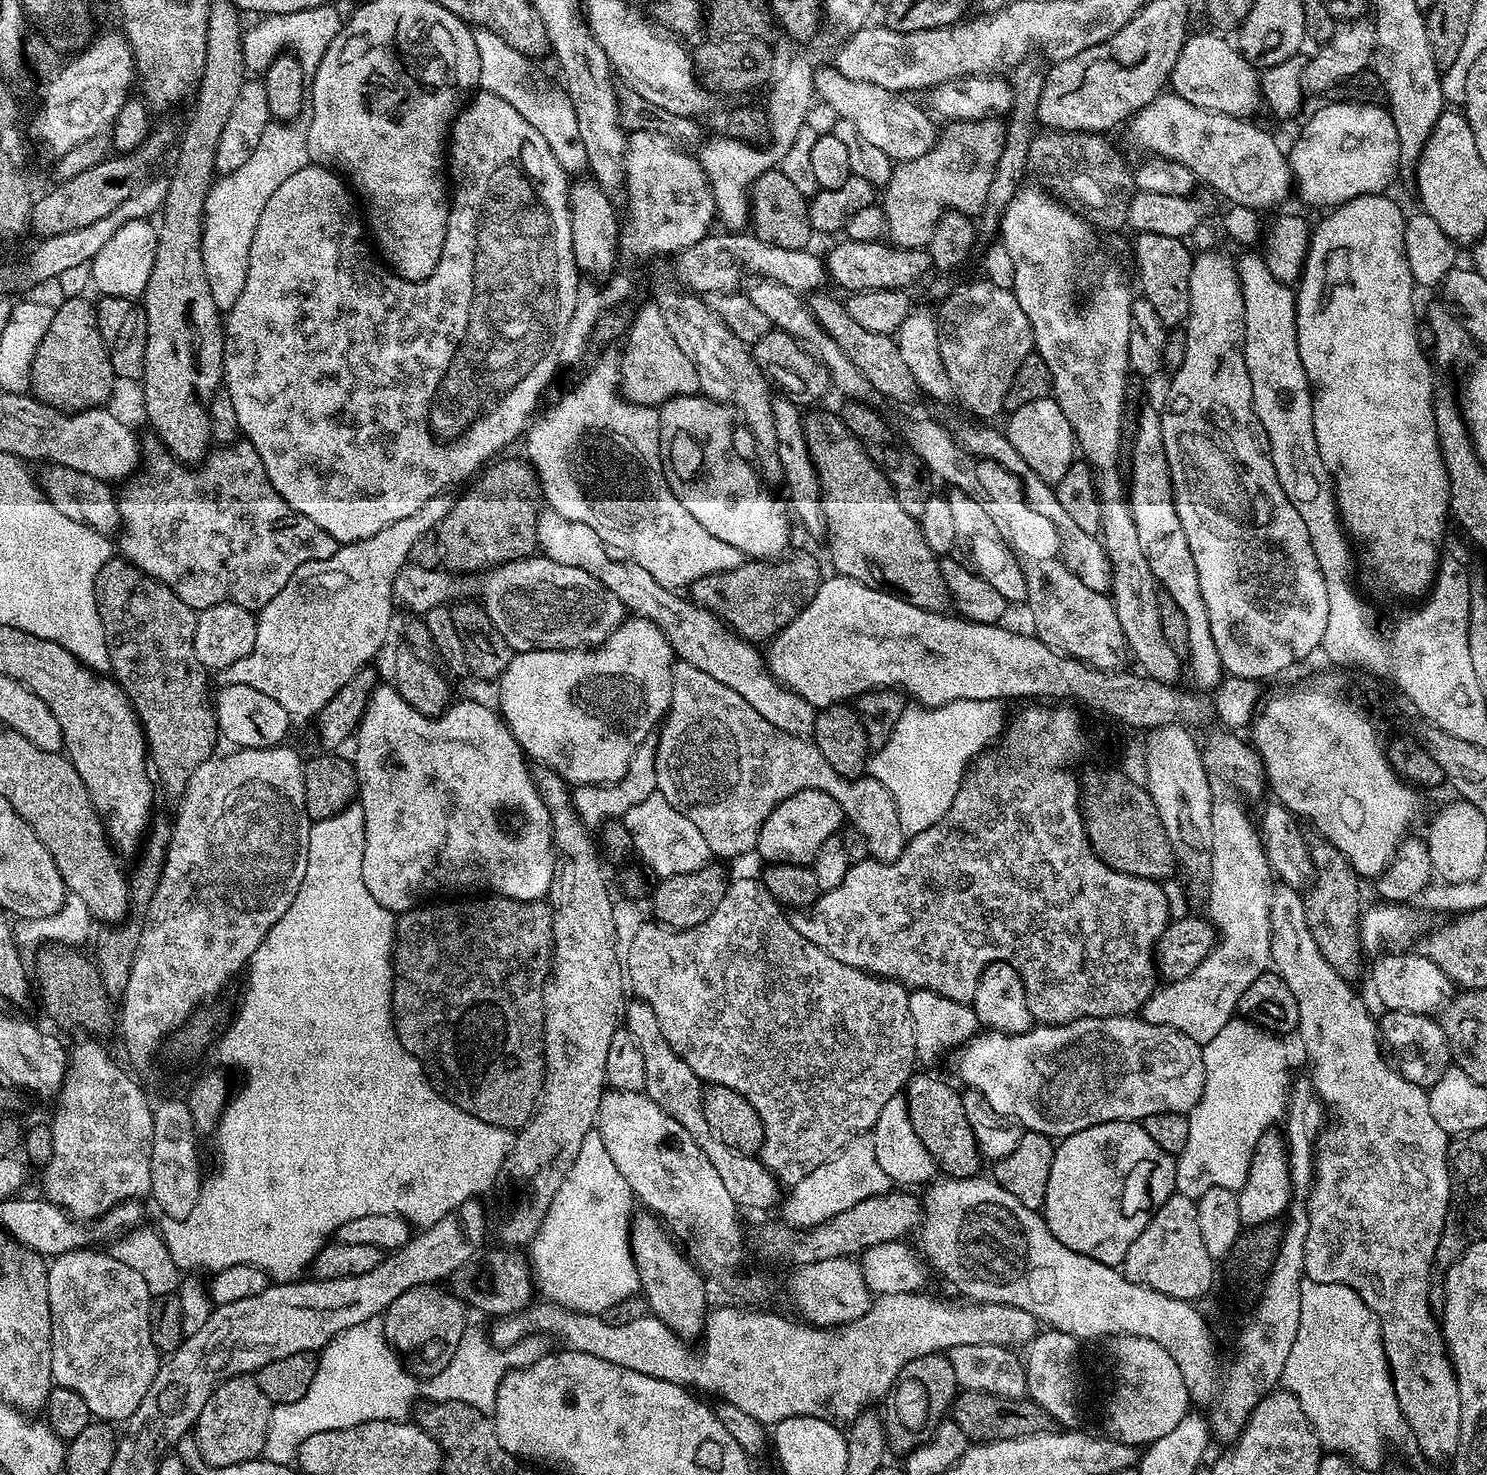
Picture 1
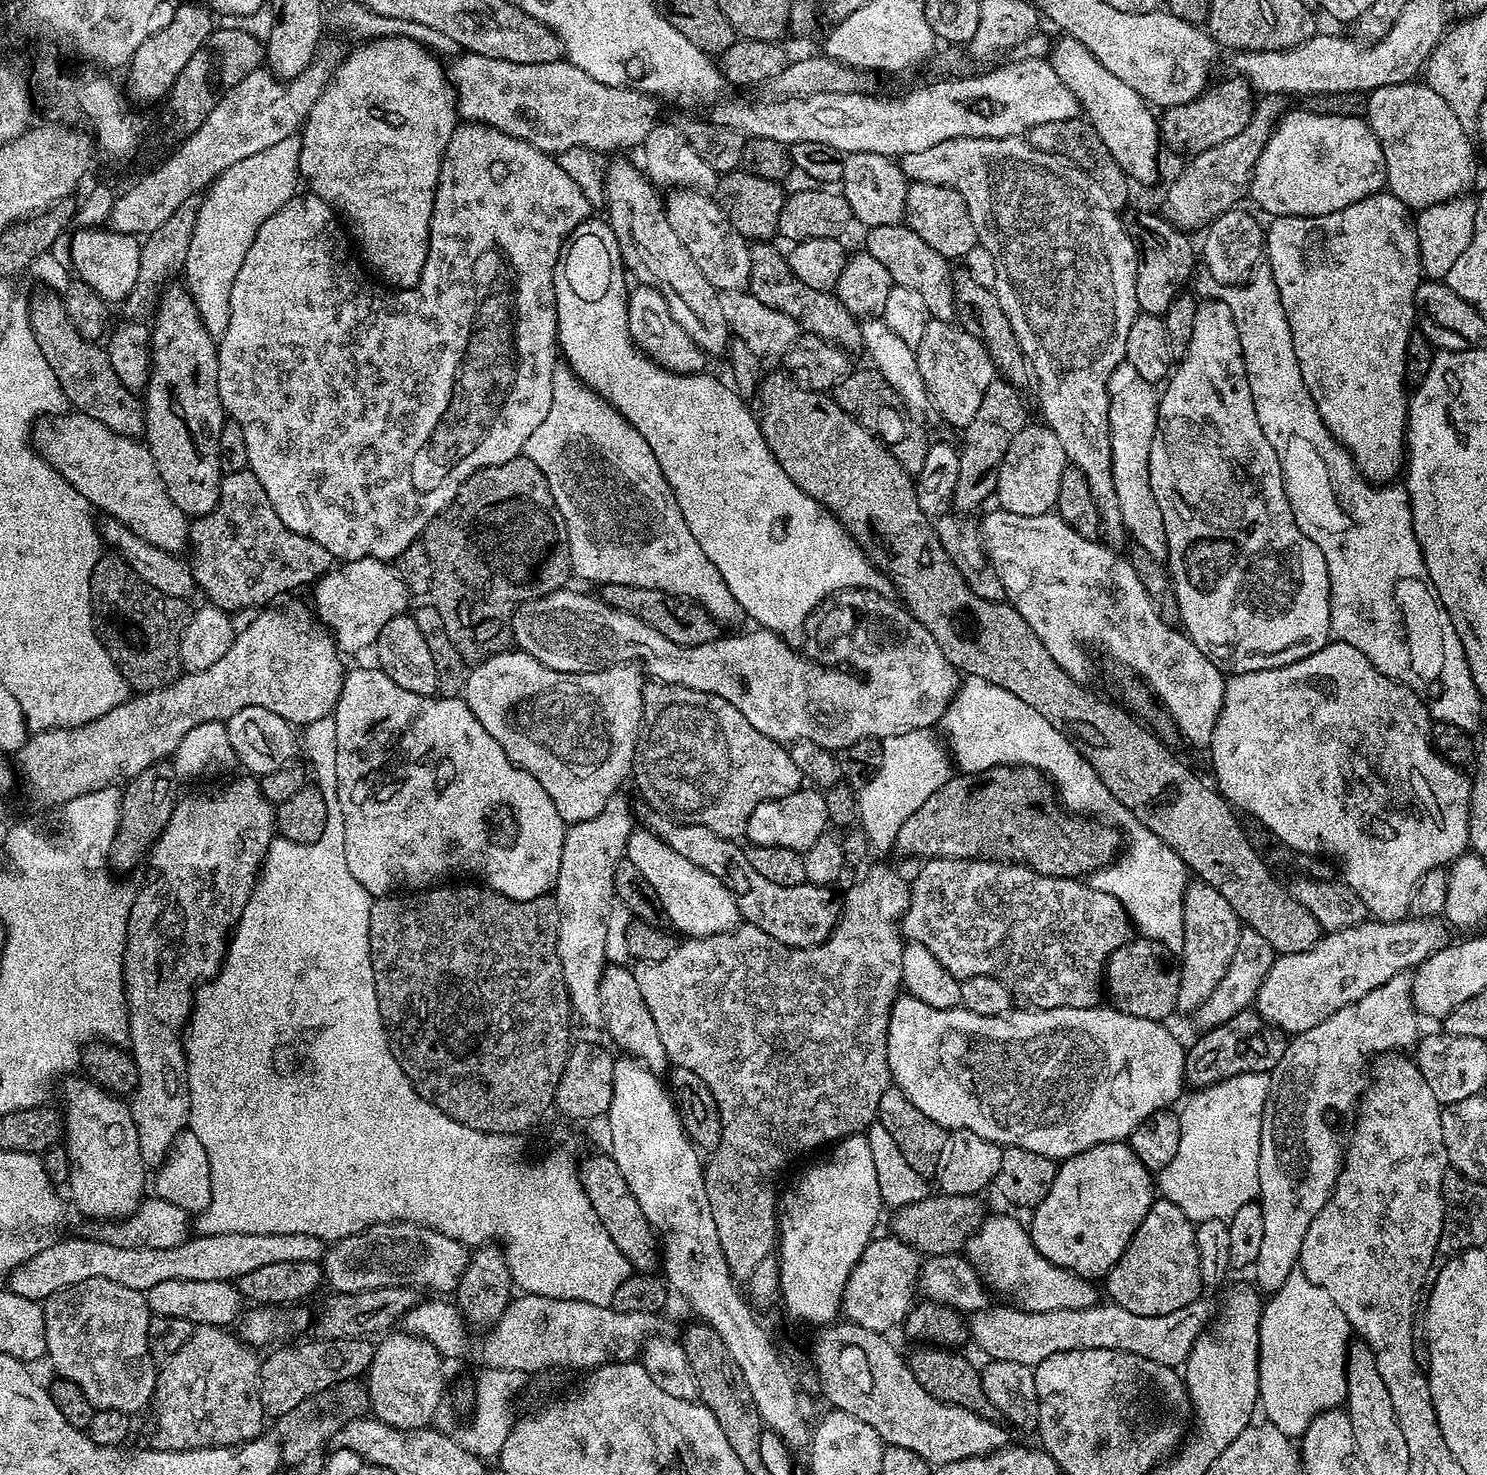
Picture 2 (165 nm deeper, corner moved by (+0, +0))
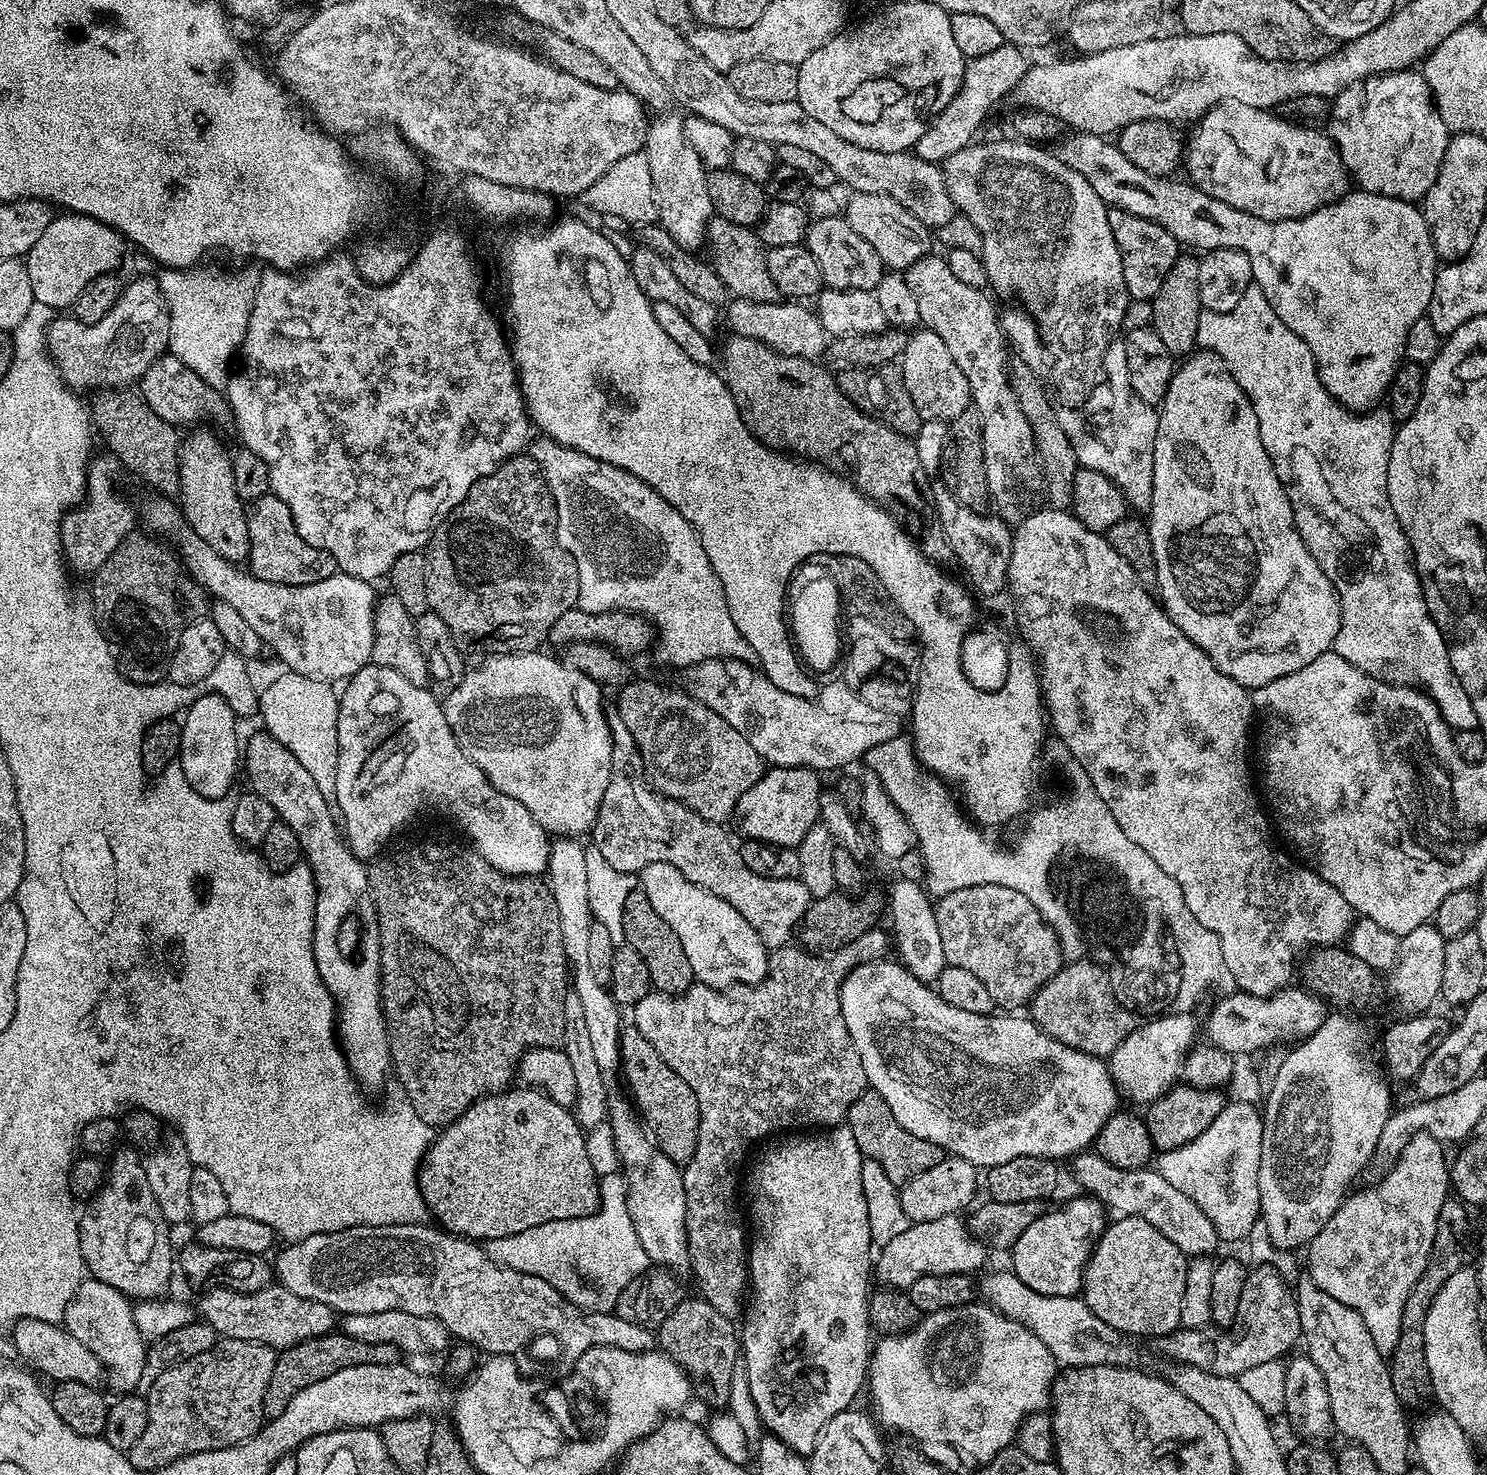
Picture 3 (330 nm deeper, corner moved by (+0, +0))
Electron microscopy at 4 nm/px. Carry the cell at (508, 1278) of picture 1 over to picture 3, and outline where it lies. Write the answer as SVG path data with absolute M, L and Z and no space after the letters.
M273 1282L268 1285L267 1288L263 1288L262 1290L258 1290L257 1292L235 1292L234 1290L226 1290L225 1288L215 1288L213 1292L205 1292L203 1295L199 1297L200 1300L200 1308L198 1304L198 1312L202 1315L203 1323L210 1325L211 1328L216 1331L217 1337L227 1338L230 1340L245 1340L246 1342L262 1342L266 1346L270 1346L271 1348L275 1348L277 1350L283 1350L289 1348L290 1346L298 1346L302 1342L306 1342L307 1340L319 1340L321 1338L327 1337L329 1333L333 1331L332 1328L337 1327L338 1324L338 1316L337 1313L333 1312L330 1306L326 1306L322 1302L314 1302L310 1298L298 1298L298 1294L294 1294L294 1290L286 1290L283 1286L278 1282Z

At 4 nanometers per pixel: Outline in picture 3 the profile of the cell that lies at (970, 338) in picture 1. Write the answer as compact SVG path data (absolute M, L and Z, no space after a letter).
M927 330L913 331L898 367L906 382L906 390L910 390L910 398L914 398L914 406L918 406L921 421L950 422L970 407L970 382L966 382L966 374L962 374L958 362L954 362L950 349L946 347L946 342L942 342L942 338L938 338L938 334Z

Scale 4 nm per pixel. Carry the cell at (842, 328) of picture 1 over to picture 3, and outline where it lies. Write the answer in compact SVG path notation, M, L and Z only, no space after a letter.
M713 215L706 225L706 248L707 251L712 251L712 267L733 297L754 302L774 302L781 299L778 286L774 286L774 278L770 278L768 253L752 228L738 226L721 216Z

